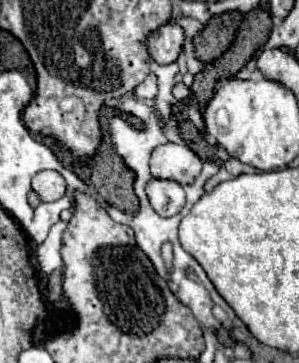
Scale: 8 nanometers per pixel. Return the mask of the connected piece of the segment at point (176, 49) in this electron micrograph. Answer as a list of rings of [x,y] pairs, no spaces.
[[[169,21],[163,27],[151,31],[151,35],[147,37],[147,47],[149,47],[149,55],[159,63],[159,65],[167,65],[177,61],[181,47],[183,47],[183,29],[181,25]]]

